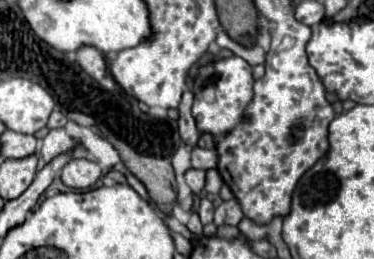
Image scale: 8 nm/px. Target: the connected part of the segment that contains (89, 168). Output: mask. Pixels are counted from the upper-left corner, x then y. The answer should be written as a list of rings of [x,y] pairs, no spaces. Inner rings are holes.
[[[74,158],[72,162],[68,162],[62,168],[60,178],[70,188],[86,190],[86,188],[90,188],[90,186],[94,186],[98,182],[100,174],[102,174],[102,170],[100,170],[100,166],[96,162],[90,162],[90,160],[84,160],[84,158],[80,158],[80,160]]]

